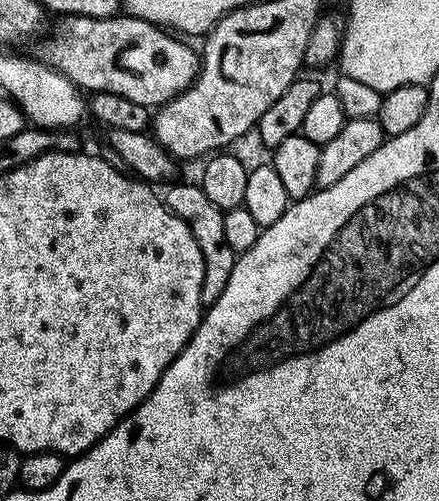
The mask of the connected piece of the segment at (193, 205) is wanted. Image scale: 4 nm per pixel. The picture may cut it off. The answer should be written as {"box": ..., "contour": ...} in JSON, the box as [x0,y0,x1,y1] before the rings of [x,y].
{"box":[163,181,238,307],"contour":[[[173,181],[164,188],[163,202],[167,210],[175,213],[191,229],[191,237],[195,237],[195,245],[199,245],[199,253],[203,253],[203,286],[200,293],[202,306],[208,307],[219,299],[223,289],[227,287],[227,280],[231,278],[231,269],[237,267],[238,252],[227,245],[227,236],[223,230],[225,212],[219,210],[207,193],[196,183],[177,183]]]}

